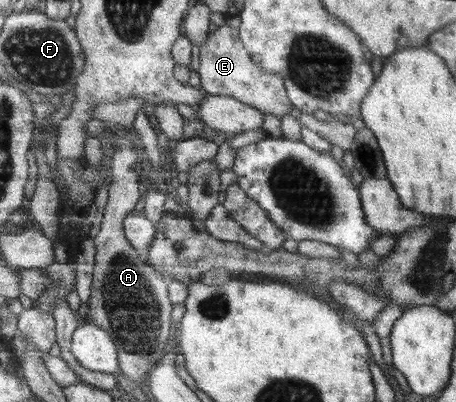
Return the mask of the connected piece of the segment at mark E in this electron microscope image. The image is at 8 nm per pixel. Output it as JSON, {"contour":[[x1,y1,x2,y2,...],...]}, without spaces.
{"contour":[[219,25,208,35,208,42,199,47,199,73,202,87,209,94,216,96,231,96,264,114,272,114,281,119,293,108,286,93,285,82,281,75,263,70,251,58,250,50,246,48,240,38,240,28]]}

